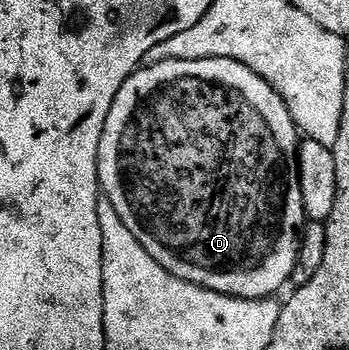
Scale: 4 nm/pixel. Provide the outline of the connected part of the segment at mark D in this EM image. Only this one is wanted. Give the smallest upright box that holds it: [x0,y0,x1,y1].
[98,57,306,299]

